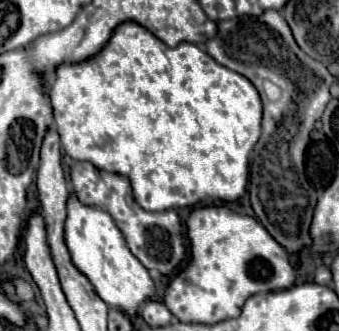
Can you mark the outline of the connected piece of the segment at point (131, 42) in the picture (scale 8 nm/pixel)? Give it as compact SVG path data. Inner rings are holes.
M135 22L121 24L115 28L115 36L107 42L107 48L95 56L95 60L87 60L87 64L63 64L59 72L55 74L55 80L49 88L49 98L53 104L53 116L55 116L55 126L61 136L61 146L63 150L77 162L91 162L93 166L119 174L129 178L135 202L151 212L167 212L167 210L179 210L179 208L195 208L201 204L211 204L211 202L235 202L239 200L249 182L249 154L253 152L253 146L257 144L261 136L261 114L263 114L263 104L259 98L257 88L241 74L217 64L207 52L199 50L195 44L179 44L177 48L167 48L159 38L155 38L151 32L147 32L143 26Z

